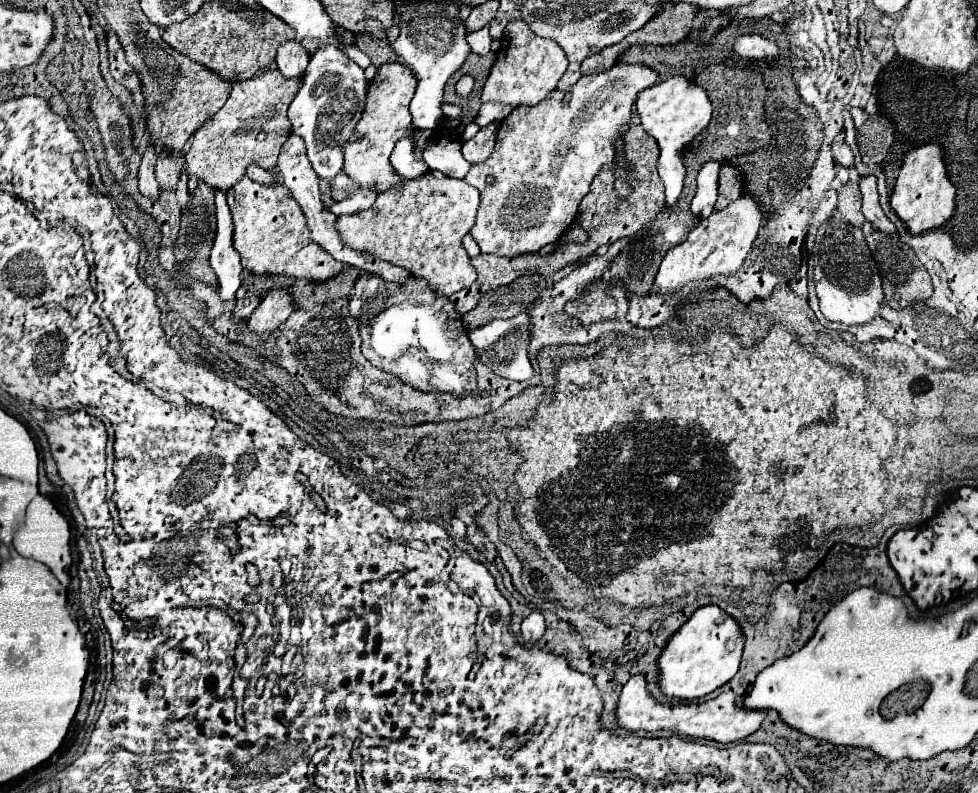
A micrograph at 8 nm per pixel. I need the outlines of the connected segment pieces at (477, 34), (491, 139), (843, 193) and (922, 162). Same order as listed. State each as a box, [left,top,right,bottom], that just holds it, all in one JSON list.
[[466,24,491,55],[461,122,499,163],[837,182,865,226],[891,144,955,234]]

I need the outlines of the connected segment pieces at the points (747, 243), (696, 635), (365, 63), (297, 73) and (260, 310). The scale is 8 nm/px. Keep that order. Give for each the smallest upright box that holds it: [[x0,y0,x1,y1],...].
[[655,192,765,292],[659,606,743,700],[342,45,371,70],[275,40,309,78],[249,290,293,332]]

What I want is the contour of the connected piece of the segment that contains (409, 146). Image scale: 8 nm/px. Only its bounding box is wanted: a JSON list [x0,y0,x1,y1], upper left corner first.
[391,136,427,180]

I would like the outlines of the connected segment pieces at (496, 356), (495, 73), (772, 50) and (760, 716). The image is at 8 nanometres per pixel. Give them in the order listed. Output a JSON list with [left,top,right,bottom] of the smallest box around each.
[[469,312,533,380],[481,20,567,106],[733,36,779,58],[615,674,767,744]]

